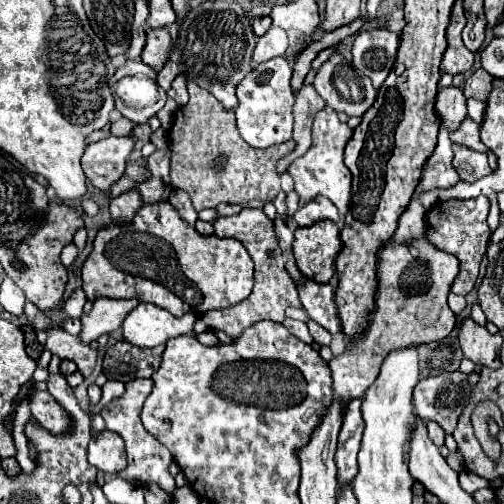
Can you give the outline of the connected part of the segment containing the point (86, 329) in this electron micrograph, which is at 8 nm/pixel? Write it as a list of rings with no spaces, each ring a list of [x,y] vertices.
[[[109,297],[95,299],[91,313],[81,317],[83,331],[79,339],[83,343],[91,343],[97,337],[115,331],[117,327],[121,327],[127,313],[131,313],[139,303],[141,301],[137,301],[135,297],[133,299],[109,299]]]

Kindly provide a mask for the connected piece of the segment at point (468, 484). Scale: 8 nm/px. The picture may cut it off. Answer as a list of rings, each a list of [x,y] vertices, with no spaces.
[[[464,470],[459,474],[459,483],[463,490],[468,493],[475,493],[475,491],[489,487],[489,481],[475,475],[469,470]]]

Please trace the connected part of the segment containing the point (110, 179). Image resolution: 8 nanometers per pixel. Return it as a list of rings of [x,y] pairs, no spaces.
[[[115,137],[89,143],[81,163],[87,179],[93,187],[105,191],[109,189],[125,171],[125,163],[129,153],[133,151],[135,141],[131,137]]]

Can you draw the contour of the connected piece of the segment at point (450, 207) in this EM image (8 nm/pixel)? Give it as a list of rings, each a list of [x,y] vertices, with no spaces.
[[[481,195],[479,199],[449,199],[449,201],[439,203],[437,209],[433,207],[427,213],[429,241],[447,253],[453,253],[461,261],[459,275],[451,289],[457,295],[467,295],[477,281],[479,265],[485,255],[487,241],[491,237],[491,229],[487,225],[487,215],[489,215],[489,199],[485,195]]]

